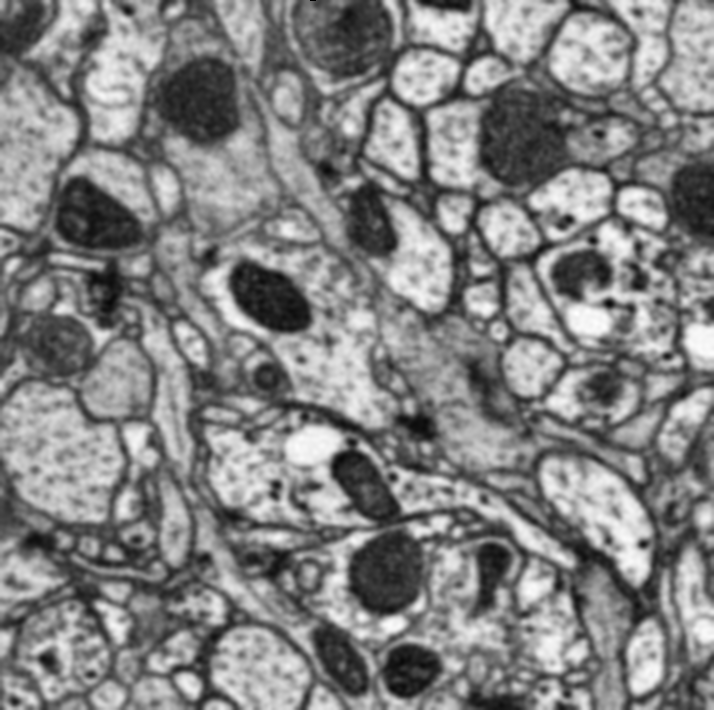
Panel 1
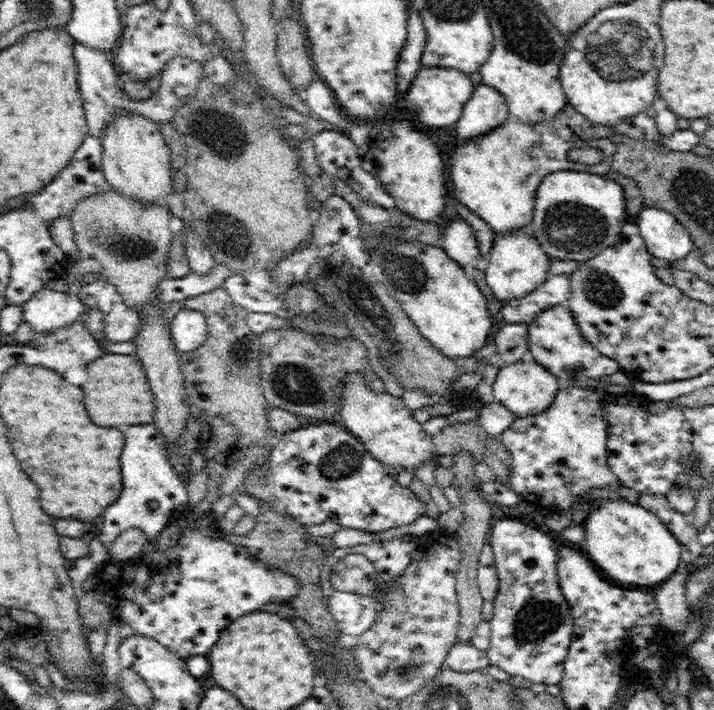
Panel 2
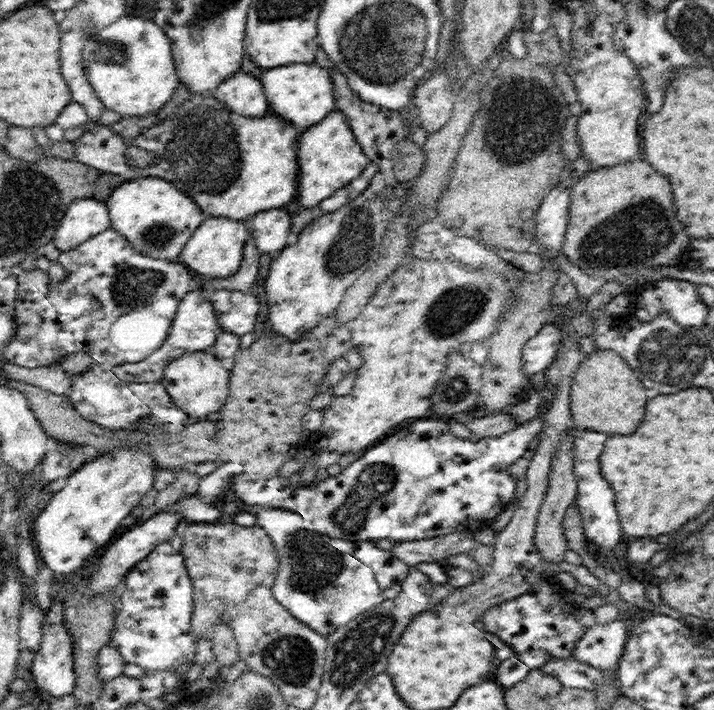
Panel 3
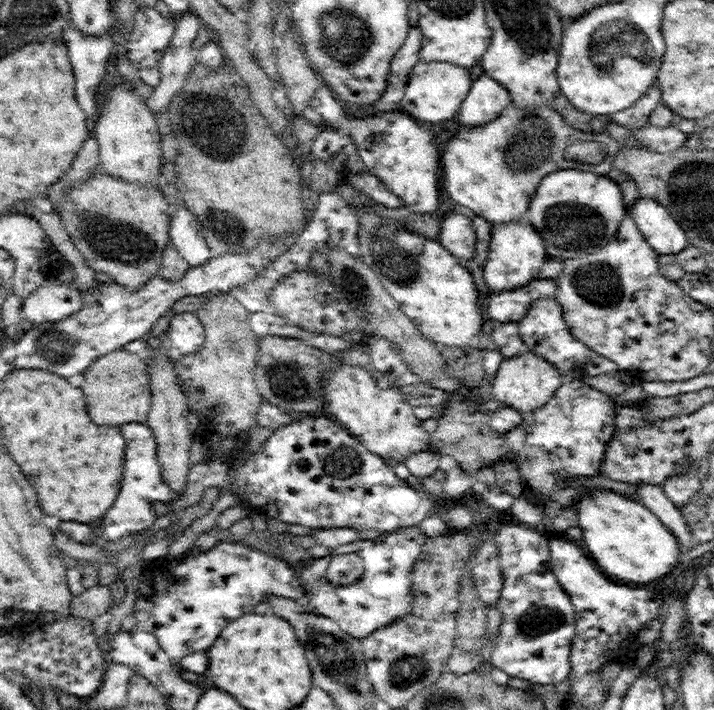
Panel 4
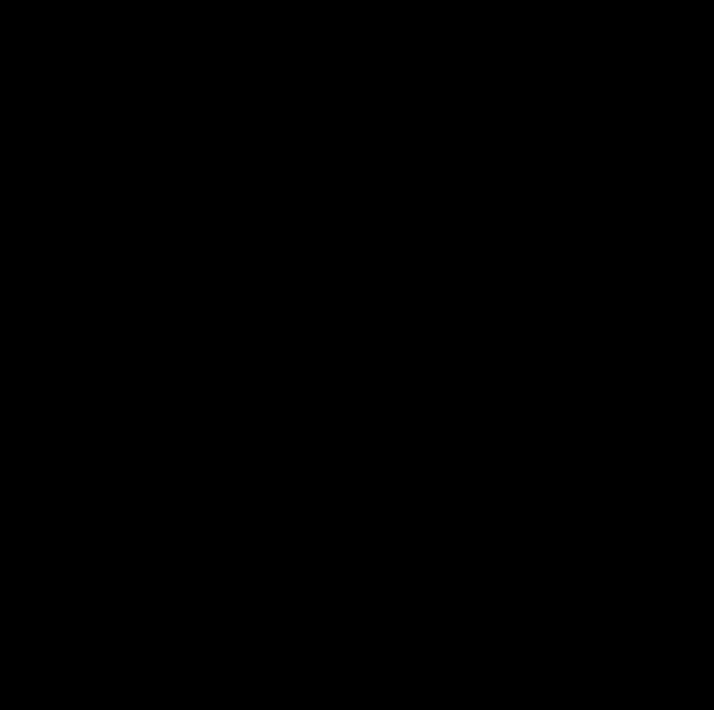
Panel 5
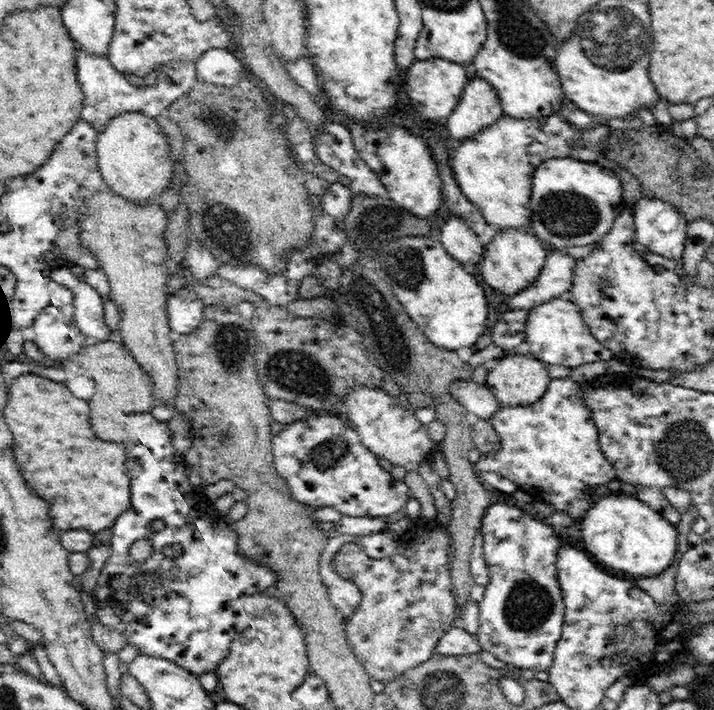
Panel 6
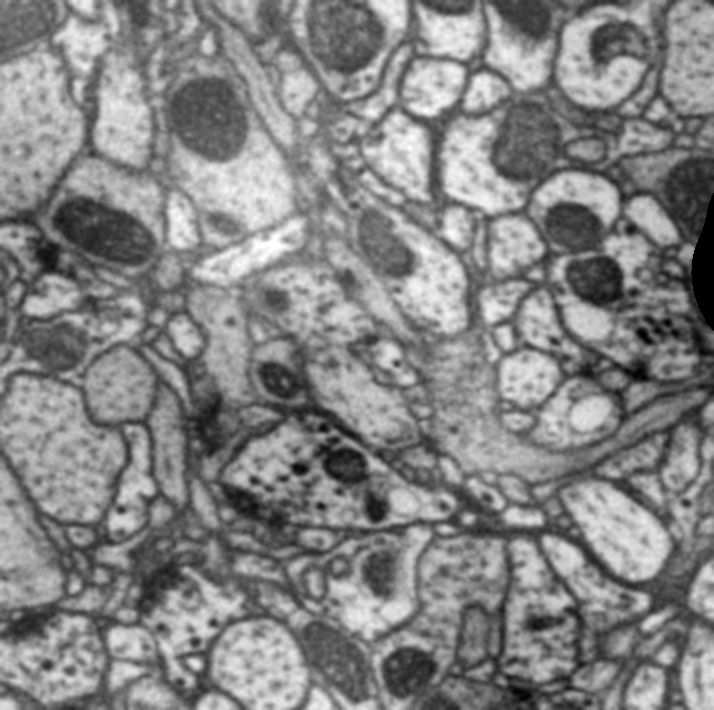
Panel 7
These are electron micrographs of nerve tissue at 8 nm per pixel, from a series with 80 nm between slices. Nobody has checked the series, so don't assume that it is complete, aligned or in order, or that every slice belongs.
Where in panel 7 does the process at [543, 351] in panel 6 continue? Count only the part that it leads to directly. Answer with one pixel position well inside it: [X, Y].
[538, 322]

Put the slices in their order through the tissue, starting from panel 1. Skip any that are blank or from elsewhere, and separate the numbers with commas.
1, 3, 7, 4, 2, 6

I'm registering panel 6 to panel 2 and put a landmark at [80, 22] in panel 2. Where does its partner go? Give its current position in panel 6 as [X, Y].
[72, 8]

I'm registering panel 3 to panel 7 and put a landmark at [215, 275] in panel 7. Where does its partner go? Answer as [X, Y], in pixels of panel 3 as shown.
[512, 286]

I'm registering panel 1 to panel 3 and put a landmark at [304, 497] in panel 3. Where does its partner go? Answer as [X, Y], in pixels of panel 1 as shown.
[423, 486]

